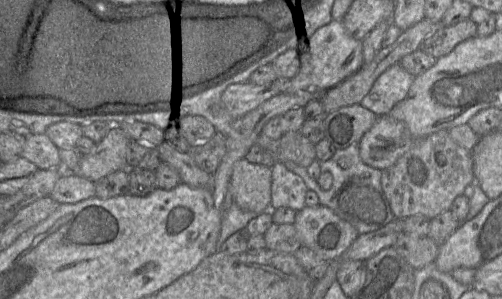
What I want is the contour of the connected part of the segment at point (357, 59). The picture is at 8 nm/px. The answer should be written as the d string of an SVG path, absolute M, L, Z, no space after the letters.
M332 20L303 49L297 74L287 81L285 92L326 92L358 72L364 65L362 39L348 33L343 20Z

